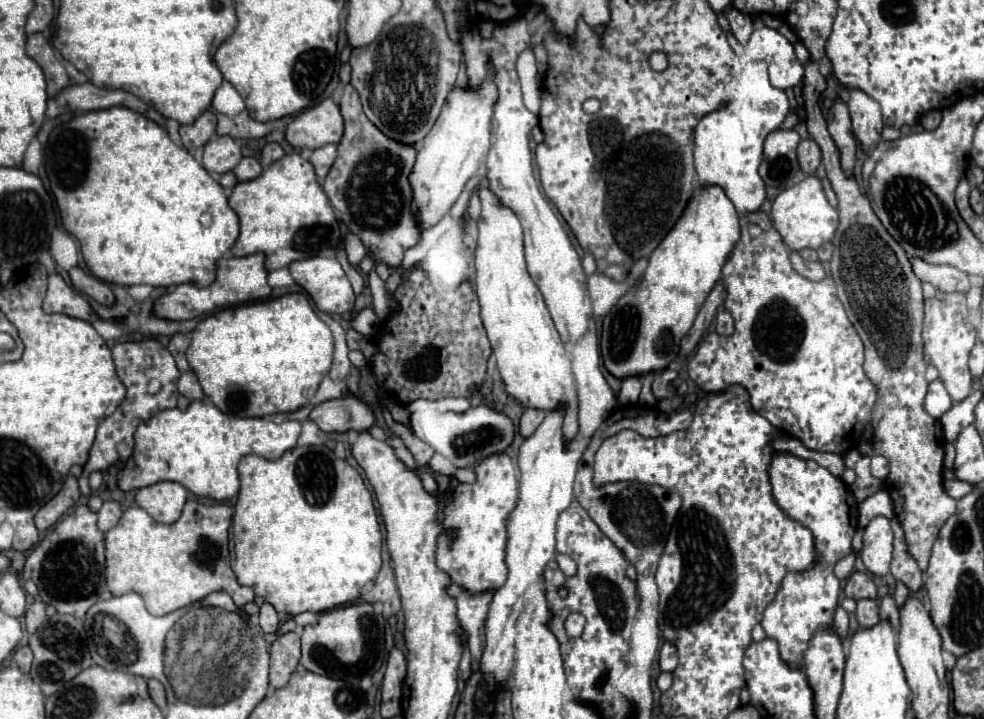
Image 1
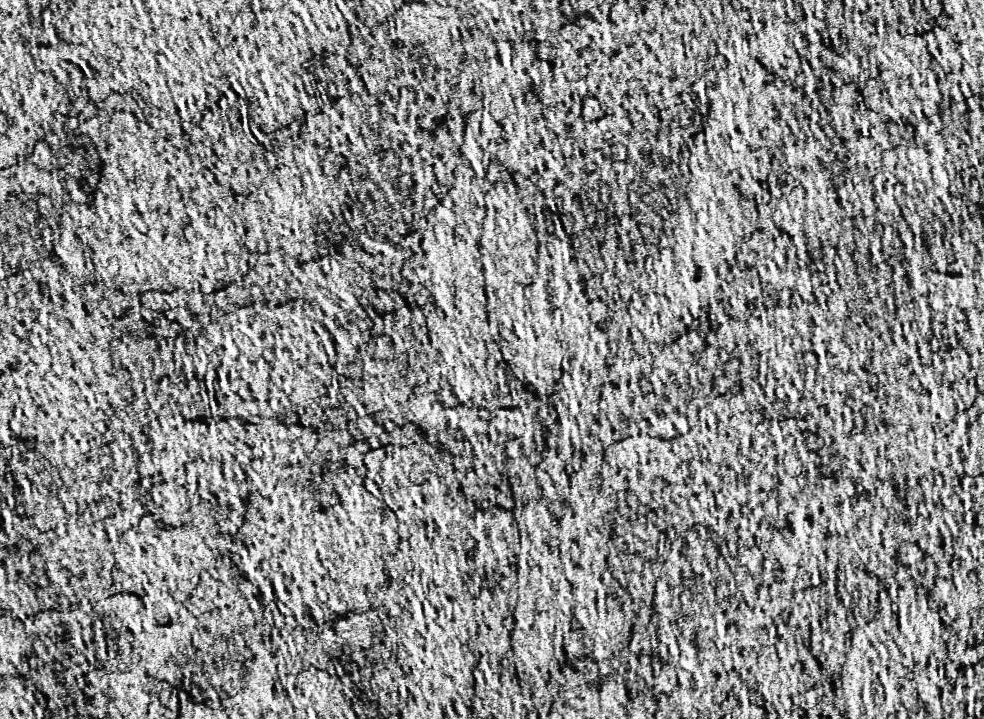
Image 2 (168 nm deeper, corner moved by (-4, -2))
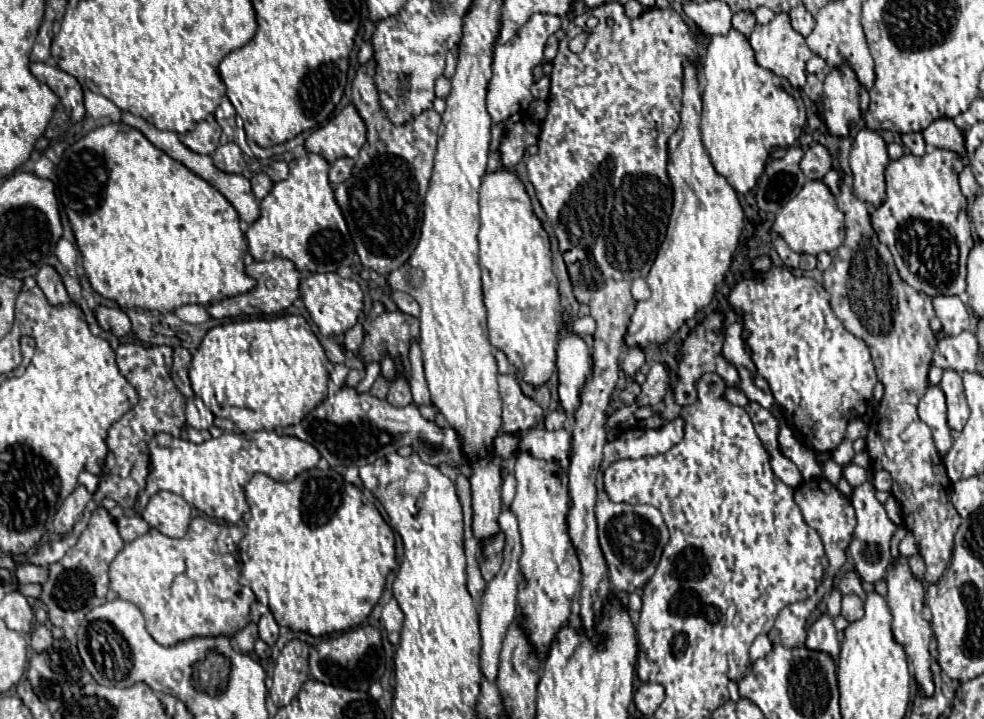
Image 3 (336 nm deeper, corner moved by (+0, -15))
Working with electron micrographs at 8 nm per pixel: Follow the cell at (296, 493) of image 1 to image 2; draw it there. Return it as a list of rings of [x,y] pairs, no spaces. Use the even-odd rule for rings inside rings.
[[[311,451],[307,457],[303,457],[303,461],[299,463],[291,463],[285,467],[275,465],[273,461],[265,461],[265,459],[255,459],[251,463],[251,469],[247,471],[247,485],[249,485],[249,505],[247,505],[247,513],[243,519],[243,525],[239,527],[239,531],[233,537],[233,563],[239,571],[239,575],[249,581],[260,595],[275,603],[277,609],[281,611],[281,615],[291,615],[295,619],[303,619],[303,617],[311,617],[317,623],[323,623],[332,620],[335,616],[343,615],[351,611],[365,610],[370,607],[371,599],[375,595],[375,589],[387,579],[387,565],[391,559],[391,547],[397,543],[399,535],[397,535],[397,519],[385,509],[381,497],[373,495],[367,487],[363,477],[343,461],[343,457],[339,453],[317,453]]]

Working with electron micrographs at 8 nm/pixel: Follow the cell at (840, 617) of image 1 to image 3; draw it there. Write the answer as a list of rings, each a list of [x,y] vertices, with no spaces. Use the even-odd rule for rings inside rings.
[[[835,588],[835,590],[829,594],[829,598],[827,598],[827,614],[829,614],[831,618],[837,618],[837,616],[841,614],[841,594],[839,594],[837,588]]]

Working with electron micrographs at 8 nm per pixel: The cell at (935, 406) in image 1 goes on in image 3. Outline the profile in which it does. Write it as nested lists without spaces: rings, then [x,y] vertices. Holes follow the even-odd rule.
[[[929,386],[919,400],[919,418],[933,430],[933,440],[941,456],[951,448],[951,428],[947,424],[947,404],[939,386]]]

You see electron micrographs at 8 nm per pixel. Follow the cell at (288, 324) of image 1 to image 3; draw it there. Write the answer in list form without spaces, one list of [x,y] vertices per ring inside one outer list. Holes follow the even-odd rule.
[[[285,314],[267,320],[247,318],[219,324],[205,334],[189,366],[189,379],[194,394],[207,404],[207,408],[219,418],[233,420],[241,432],[255,432],[257,428],[273,430],[279,426],[285,428],[299,424],[313,408],[317,408],[325,400],[329,382],[326,362],[325,350],[303,316]]]

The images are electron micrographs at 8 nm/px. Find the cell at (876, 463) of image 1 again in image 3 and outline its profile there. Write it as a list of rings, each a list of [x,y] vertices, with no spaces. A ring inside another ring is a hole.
[[[877,470],[873,474],[873,484],[875,484],[875,490],[889,492],[891,490],[891,474],[889,472],[883,472],[883,470]]]

